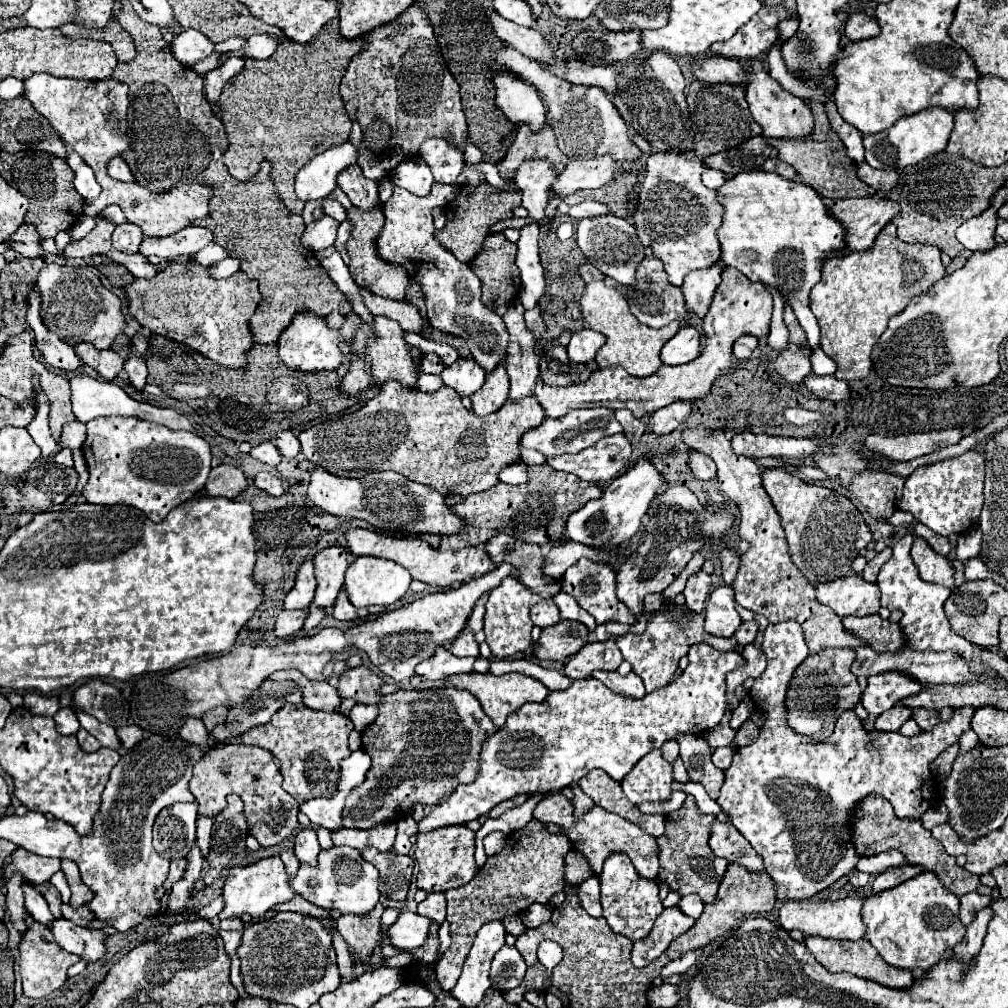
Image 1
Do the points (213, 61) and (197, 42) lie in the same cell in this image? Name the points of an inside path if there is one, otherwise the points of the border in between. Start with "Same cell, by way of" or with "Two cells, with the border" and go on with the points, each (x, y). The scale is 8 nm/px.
Two cells, with the border (193, 68), (193, 65), (196, 65), (197, 63), (206, 60), (206, 58), (209, 58), (211, 55), (214, 55), (215, 53)

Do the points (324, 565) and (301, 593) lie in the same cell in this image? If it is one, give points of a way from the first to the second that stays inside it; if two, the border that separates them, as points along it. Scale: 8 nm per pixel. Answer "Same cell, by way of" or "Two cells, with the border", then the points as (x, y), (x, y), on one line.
Two cells, with the border (312, 603), (317, 588), (317, 580), (314, 574), (313, 560)

